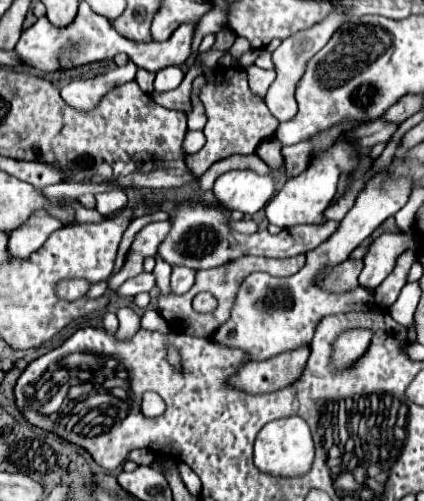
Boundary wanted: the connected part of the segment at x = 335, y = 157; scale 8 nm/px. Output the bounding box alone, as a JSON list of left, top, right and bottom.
[266,141,356,229]

